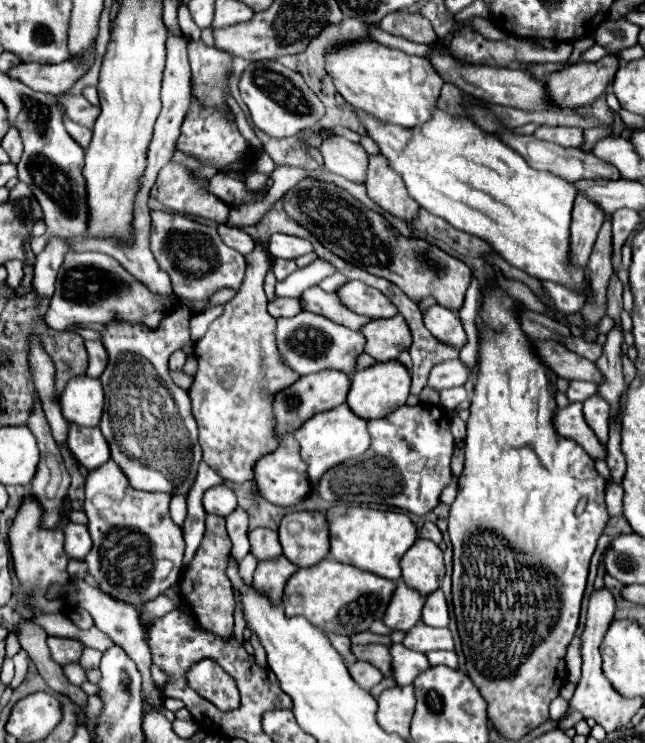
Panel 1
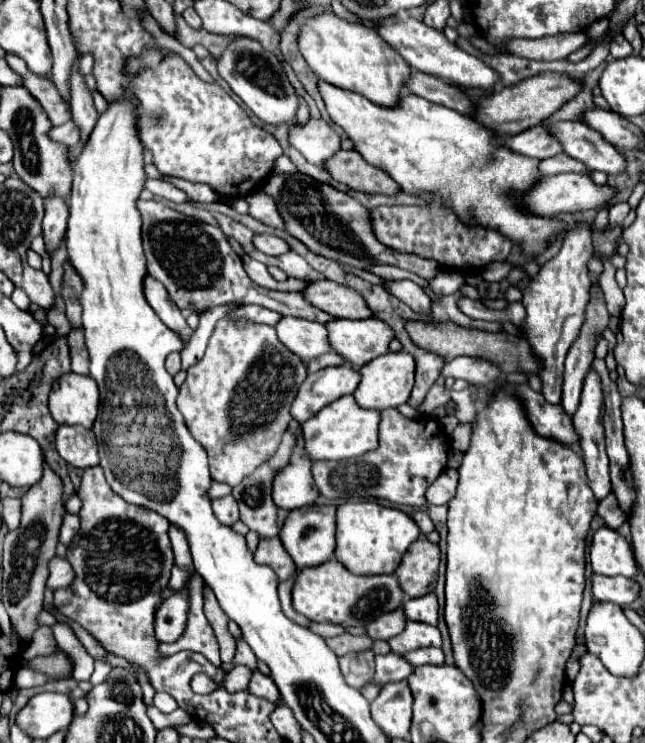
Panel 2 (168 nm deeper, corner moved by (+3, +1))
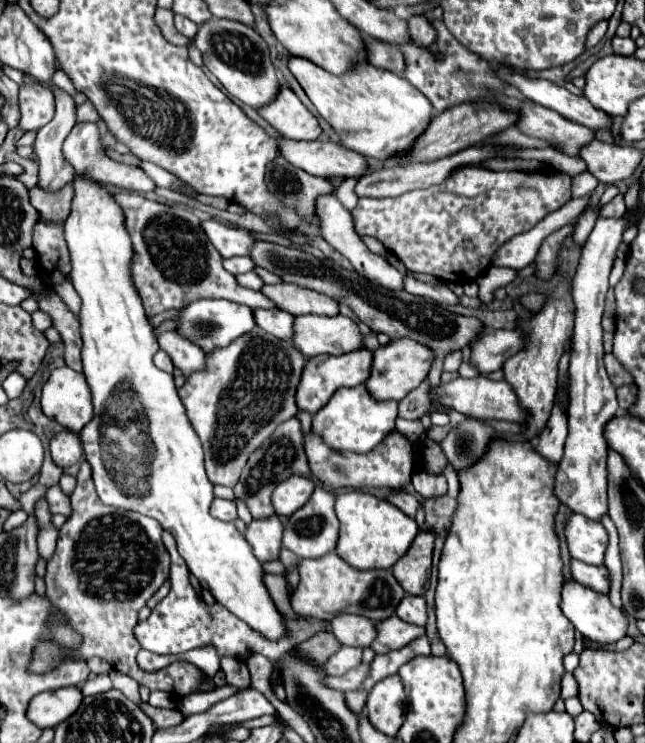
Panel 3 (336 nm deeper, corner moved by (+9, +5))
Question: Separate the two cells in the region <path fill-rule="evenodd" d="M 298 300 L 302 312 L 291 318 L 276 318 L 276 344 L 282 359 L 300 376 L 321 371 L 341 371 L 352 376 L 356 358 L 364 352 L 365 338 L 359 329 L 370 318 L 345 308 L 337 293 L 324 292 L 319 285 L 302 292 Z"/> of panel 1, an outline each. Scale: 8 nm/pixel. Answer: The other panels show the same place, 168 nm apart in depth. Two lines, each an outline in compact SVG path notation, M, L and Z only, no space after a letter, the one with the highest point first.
M319 285L312 286L312 288L302 292L298 300L301 303L302 311L325 316L336 324L356 331L364 327L370 319L368 316L357 315L356 312L345 308L337 297L337 293L324 292L319 288Z
M302 311L291 318L276 318L276 344L282 359L300 376L321 371L341 371L352 376L356 358L364 352L365 338L359 331L345 328L325 316Z

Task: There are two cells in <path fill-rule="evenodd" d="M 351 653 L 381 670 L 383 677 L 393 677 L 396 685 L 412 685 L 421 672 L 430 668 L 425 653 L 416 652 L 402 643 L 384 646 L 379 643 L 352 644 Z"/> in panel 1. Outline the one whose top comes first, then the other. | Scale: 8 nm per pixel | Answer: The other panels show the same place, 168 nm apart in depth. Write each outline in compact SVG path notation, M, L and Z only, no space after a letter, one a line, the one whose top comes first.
M379 643L352 644L351 653L358 660L365 660L381 670L383 677L391 677L390 647Z
M402 643L390 646L390 656L391 677L394 678L398 686L412 685L421 672L430 668L425 653L411 650Z

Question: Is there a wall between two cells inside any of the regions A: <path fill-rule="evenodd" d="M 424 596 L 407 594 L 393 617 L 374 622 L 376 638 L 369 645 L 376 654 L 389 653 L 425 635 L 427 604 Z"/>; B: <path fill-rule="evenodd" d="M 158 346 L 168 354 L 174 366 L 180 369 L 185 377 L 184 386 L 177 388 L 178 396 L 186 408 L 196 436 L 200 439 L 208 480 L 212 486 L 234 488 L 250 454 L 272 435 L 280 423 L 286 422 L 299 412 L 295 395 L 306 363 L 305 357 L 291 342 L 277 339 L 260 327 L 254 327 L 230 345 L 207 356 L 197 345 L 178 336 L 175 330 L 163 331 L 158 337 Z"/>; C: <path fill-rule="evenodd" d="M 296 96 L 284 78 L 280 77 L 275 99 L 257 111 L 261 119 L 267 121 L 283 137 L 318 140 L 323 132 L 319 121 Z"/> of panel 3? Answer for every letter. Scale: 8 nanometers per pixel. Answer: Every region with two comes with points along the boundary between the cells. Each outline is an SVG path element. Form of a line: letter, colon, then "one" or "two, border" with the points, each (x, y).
A: two, border (395, 613), (406, 622), (424, 626)
B: two, border (206, 356), (204, 367), (185, 380)
C: one

